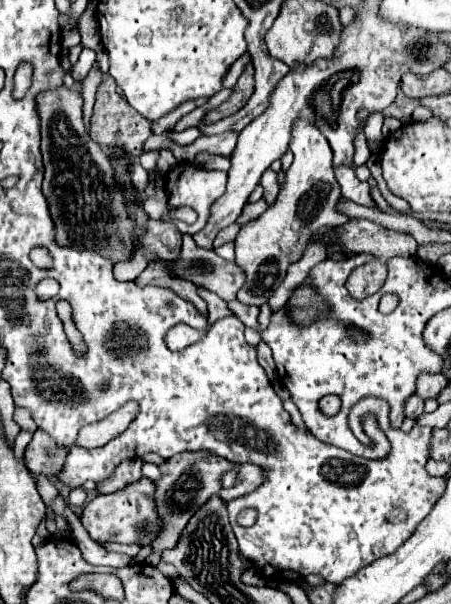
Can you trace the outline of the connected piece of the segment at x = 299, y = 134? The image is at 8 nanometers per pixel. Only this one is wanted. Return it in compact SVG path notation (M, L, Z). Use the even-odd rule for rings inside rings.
M297 119L293 123L289 149L293 151L295 159L287 171L287 179L279 191L277 203L271 205L259 219L247 223L235 239L235 263L245 273L245 283L237 291L239 303L255 307L267 303L267 299L285 279L287 267L301 259L311 233L323 225L341 227L349 219L335 211L335 205L341 199L341 187L335 181L331 167L333 151L323 133L315 125L307 123L307 119Z

